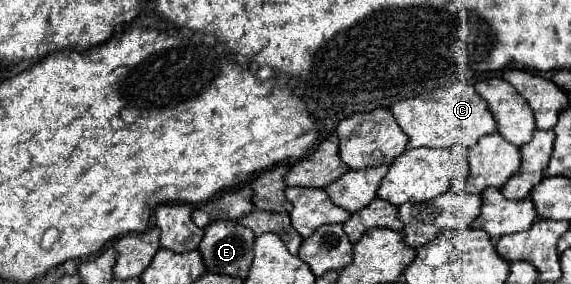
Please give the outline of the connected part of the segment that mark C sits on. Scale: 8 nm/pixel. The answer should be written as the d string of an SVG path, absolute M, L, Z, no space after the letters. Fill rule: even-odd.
M455 83L451 87L443 87L431 93L423 93L419 97L403 99L391 105L391 111L399 123L399 127L409 135L409 149L413 147L453 147L457 143L471 147L483 135L491 135L497 131L497 121L493 119L483 97L477 95L473 85Z

